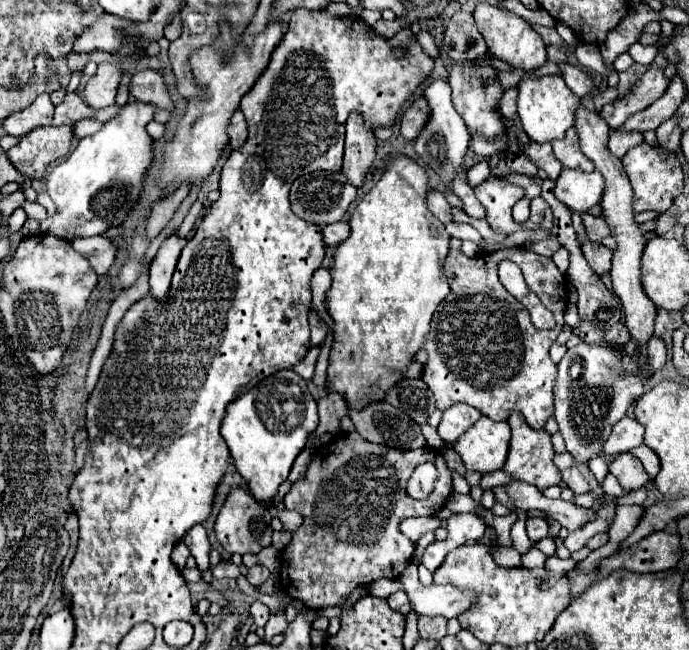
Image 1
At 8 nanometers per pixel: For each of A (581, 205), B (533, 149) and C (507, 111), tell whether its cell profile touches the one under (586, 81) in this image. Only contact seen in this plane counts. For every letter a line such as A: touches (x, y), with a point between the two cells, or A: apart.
A: apart
B: apart
C: apart

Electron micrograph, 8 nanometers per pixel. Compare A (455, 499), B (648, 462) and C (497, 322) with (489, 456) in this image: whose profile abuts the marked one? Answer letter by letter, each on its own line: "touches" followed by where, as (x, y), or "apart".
A: apart
B: apart
C: touches (494, 420)

